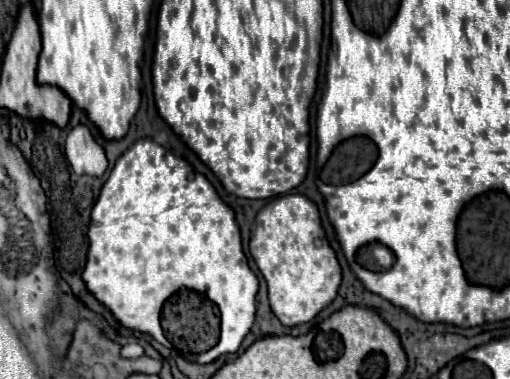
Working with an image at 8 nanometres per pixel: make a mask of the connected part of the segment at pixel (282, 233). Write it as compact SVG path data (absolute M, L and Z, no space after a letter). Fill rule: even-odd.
M286 194L268 202L256 216L250 252L266 278L274 314L286 326L310 322L328 306L342 282L342 268L326 240L318 208L302 194Z

